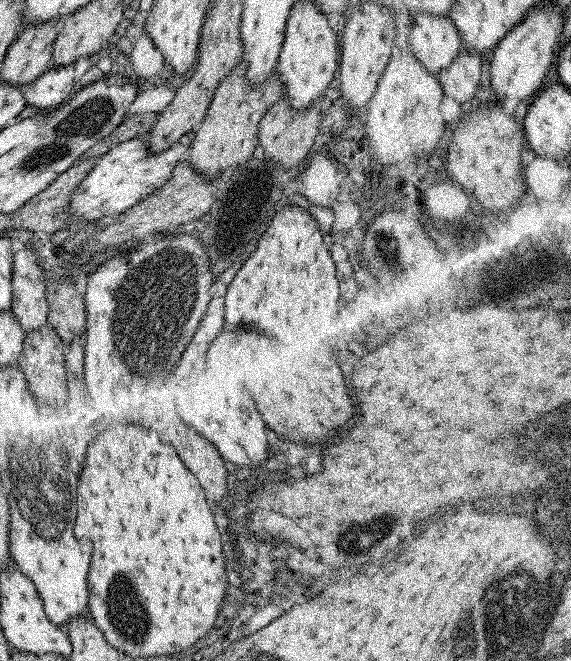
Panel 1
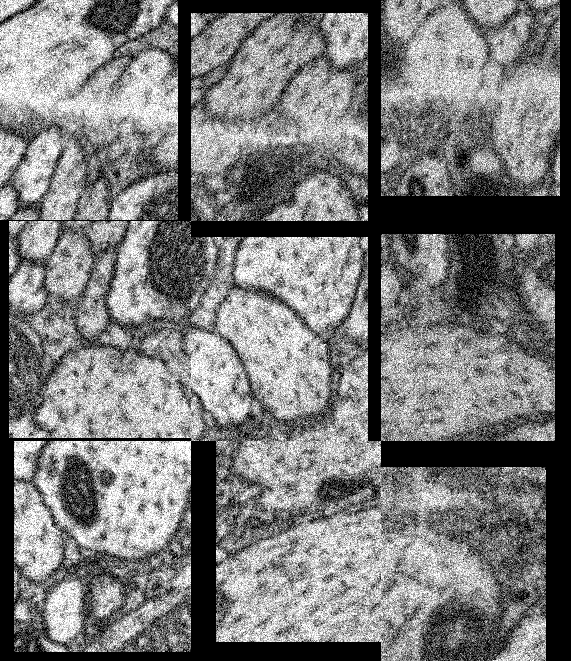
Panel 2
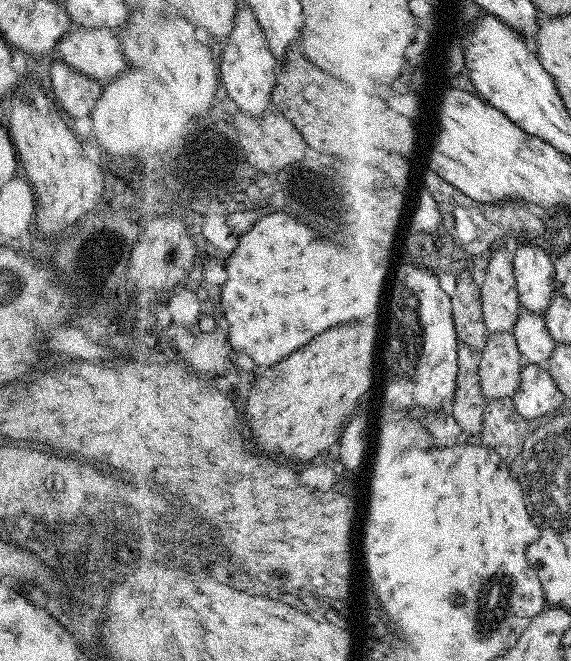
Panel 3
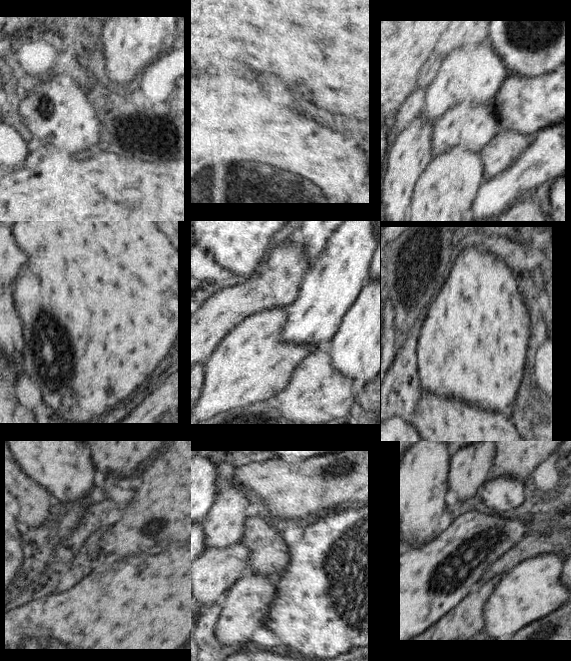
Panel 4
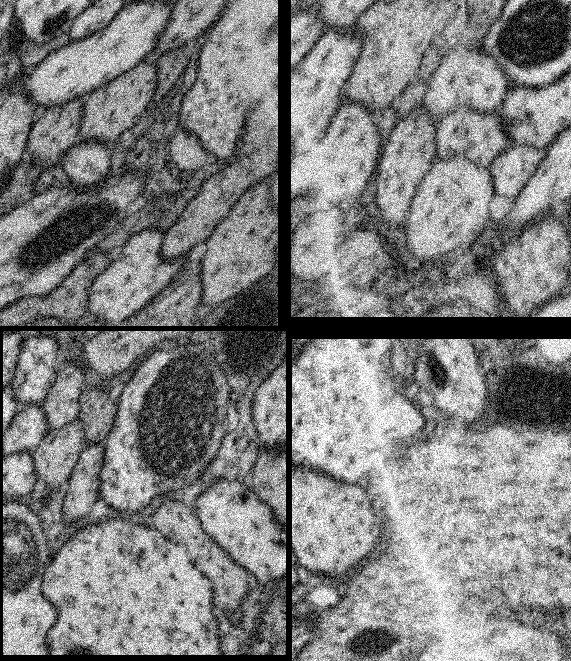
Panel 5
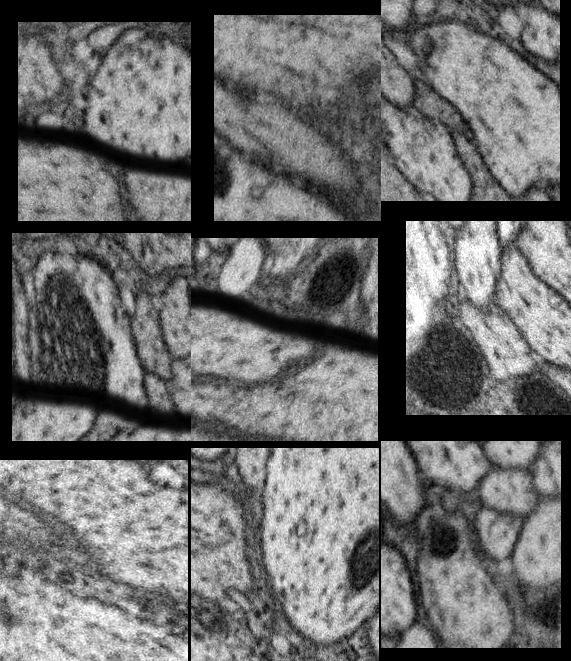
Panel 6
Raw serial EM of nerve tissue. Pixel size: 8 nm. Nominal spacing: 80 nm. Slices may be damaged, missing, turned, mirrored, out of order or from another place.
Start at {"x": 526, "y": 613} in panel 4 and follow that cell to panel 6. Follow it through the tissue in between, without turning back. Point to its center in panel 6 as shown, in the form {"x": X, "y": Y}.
{"x": 426, "y": 154}

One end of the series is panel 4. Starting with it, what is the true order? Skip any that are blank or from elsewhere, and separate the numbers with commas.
4, 5, 1, 2, 3, 6

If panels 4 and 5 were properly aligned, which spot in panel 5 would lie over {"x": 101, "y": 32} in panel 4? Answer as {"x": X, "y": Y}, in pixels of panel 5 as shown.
{"x": 492, "y": 274}

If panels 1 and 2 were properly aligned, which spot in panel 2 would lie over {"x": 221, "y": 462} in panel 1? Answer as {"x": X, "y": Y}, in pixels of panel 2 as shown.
{"x": 205, "y": 424}

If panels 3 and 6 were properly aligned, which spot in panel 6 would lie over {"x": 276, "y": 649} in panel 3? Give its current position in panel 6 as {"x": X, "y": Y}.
{"x": 117, "y": 653}

